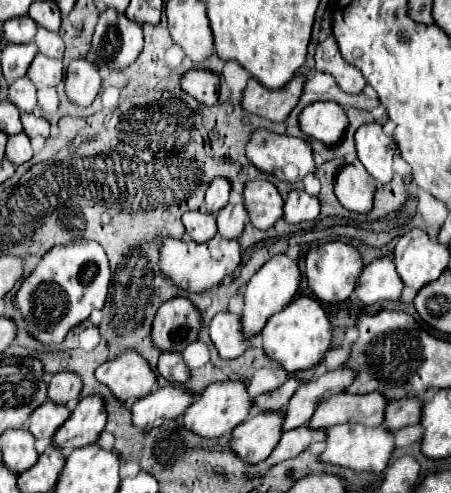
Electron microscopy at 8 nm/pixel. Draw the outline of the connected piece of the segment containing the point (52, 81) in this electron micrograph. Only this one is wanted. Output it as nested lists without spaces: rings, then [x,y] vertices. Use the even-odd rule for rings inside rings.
[[[36,54],[26,76],[32,80],[36,88],[58,86],[62,82],[62,60],[50,60],[42,54]]]

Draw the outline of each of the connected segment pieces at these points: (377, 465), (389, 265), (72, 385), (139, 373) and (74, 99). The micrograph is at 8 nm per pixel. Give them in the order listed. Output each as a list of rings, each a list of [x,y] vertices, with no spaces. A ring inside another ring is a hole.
[[[340,424],[338,428],[326,430],[326,448],[320,454],[324,464],[334,464],[342,468],[350,468],[354,472],[374,472],[380,474],[390,460],[394,448],[394,434],[386,432],[386,428],[362,428],[362,424]]]
[[[382,256],[368,264],[356,282],[354,294],[362,304],[398,300],[402,294],[402,282],[398,280],[394,260],[390,260],[390,256]]]
[[[72,372],[54,374],[48,384],[48,400],[54,404],[66,404],[80,396],[82,382]]]
[[[124,352],[122,356],[102,364],[96,370],[96,378],[112,390],[116,400],[126,404],[148,396],[156,384],[156,374],[136,352]]]
[[[72,60],[66,70],[64,92],[68,102],[78,108],[86,108],[92,104],[100,90],[100,76],[94,64],[88,60]]]

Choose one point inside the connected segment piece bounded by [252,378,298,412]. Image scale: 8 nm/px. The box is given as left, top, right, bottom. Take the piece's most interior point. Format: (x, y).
(275, 401)

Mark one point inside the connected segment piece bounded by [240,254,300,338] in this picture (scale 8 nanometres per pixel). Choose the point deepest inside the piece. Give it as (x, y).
(272, 288)

